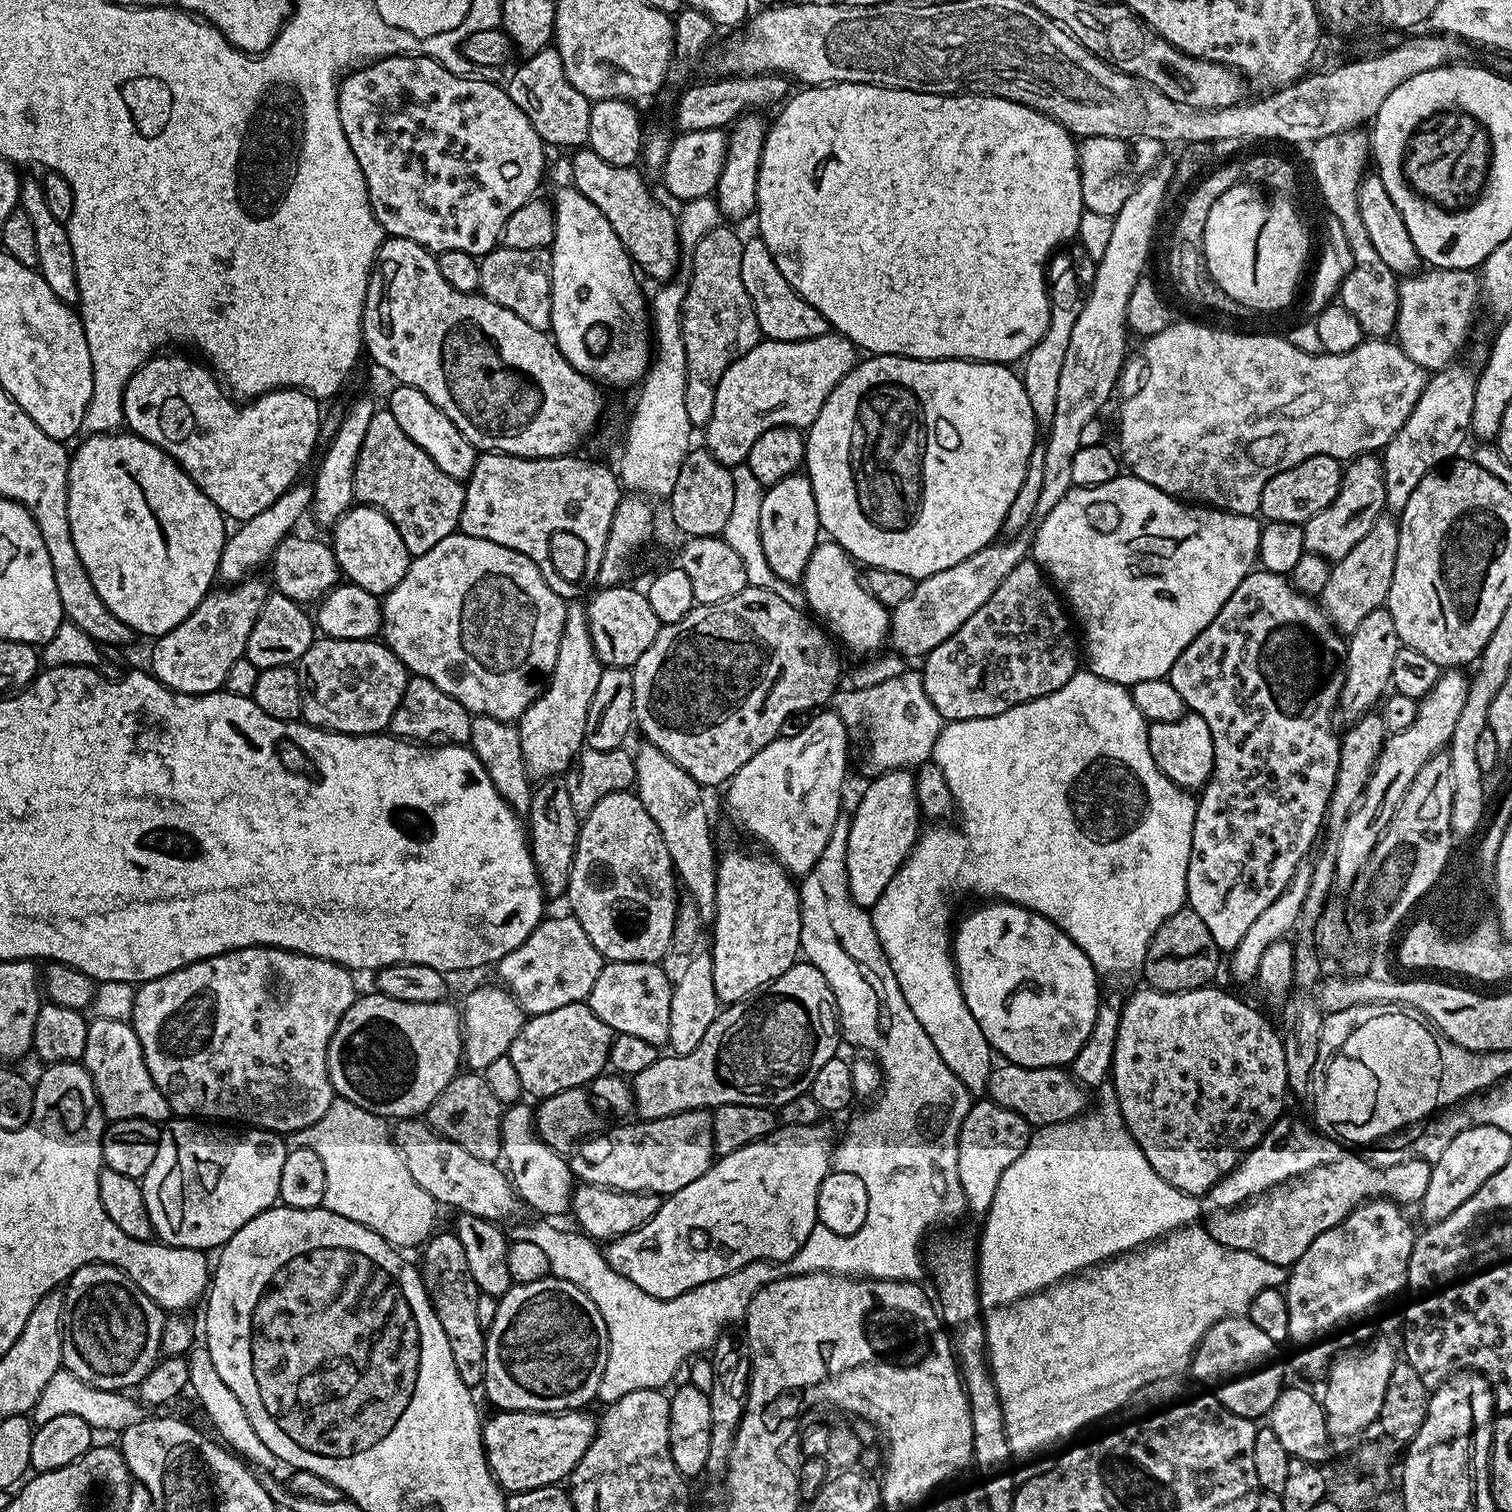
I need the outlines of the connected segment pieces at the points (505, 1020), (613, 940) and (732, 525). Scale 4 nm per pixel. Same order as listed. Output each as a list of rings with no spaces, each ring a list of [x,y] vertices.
[[[499,983],[484,984],[476,988],[462,1003],[462,1027],[464,1029],[463,1063],[472,1070],[483,1070],[498,1058],[507,1056],[514,1038],[522,1030],[526,1013],[521,1010],[507,988]]]
[[[635,791],[606,794],[606,798],[581,819],[566,901],[572,907],[569,908],[571,915],[575,916],[582,930],[586,930],[586,938],[594,942],[605,961],[660,964],[663,956],[671,953],[678,903],[677,884],[670,850],[666,850],[666,842],[662,842],[654,818],[646,814],[646,806],[642,806]]]
[[[747,463],[735,465],[732,468],[732,477],[734,478],[733,509],[730,510],[729,521],[726,522],[726,526],[721,532],[723,540],[730,544],[744,562],[747,580],[751,587],[768,588],[772,593],[778,594],[784,602],[789,603],[790,606],[805,611],[807,600],[803,589],[789,580],[778,578],[770,570],[769,564],[765,562],[761,540],[761,502],[765,493],[764,485],[754,478],[754,470],[750,470]]]

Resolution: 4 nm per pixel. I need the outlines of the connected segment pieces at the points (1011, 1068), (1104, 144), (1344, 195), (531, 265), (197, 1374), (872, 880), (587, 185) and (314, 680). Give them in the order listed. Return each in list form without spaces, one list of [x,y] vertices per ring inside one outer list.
[[[1000,1062],[997,1068],[995,1065],[989,1071],[986,1085],[987,1099],[998,1106],[1006,1106],[1006,1110],[1014,1110],[1014,1114],[1022,1114],[1033,1129],[1061,1124],[1081,1115],[1089,1107],[1088,1096],[1084,1092],[1087,1092],[1085,1085],[1072,1079],[1063,1067],[1027,1068],[1007,1062]]]
[[[1086,136],[1079,141],[1076,157],[1080,163],[1080,181],[1082,182],[1082,202],[1089,213],[1096,216],[1114,218],[1126,198],[1134,194],[1140,181],[1161,163],[1162,145],[1154,138],[1139,136],[1137,140],[1106,138],[1105,136]]]
[[[1351,128],[1338,134],[1326,134],[1326,138],[1313,140],[1312,176],[1320,187],[1320,196],[1329,213],[1338,218],[1345,232],[1343,243],[1348,246],[1351,257],[1350,267],[1340,284],[1338,300],[1346,310],[1350,310],[1352,319],[1368,338],[1388,338],[1396,331],[1398,318],[1398,283],[1397,273],[1382,262],[1366,226],[1362,226],[1362,216],[1358,210],[1358,190],[1360,181],[1370,164],[1370,136],[1360,128]]]
[[[497,246],[485,256],[479,257],[479,291],[490,302],[506,306],[506,310],[518,314],[525,322],[530,322],[538,330],[551,329],[550,306],[552,305],[552,253],[548,248],[534,250],[510,250]]]
[[[193,1347],[186,1359],[190,1370],[188,1382],[191,1391],[196,1391],[196,1396],[200,1399],[200,1404],[204,1407],[209,1422],[216,1427],[217,1433],[215,1432],[215,1435],[229,1449],[232,1449],[238,1456],[245,1458],[251,1465],[261,1464],[261,1469],[271,1469],[271,1464],[277,1463],[276,1456],[270,1454],[266,1442],[262,1442],[262,1438],[258,1438],[257,1432],[254,1431],[254,1426],[250,1426],[250,1418],[246,1418],[246,1410],[242,1410],[242,1402],[238,1402],[238,1398],[234,1398],[234,1390],[230,1390],[226,1386],[226,1382],[222,1382],[221,1376],[218,1375],[218,1369],[214,1366],[214,1358],[210,1358],[208,1347]]]
[[[903,768],[893,772],[882,773],[875,779],[869,779],[856,804],[856,813],[852,816],[852,825],[846,829],[846,878],[850,884],[850,894],[858,906],[871,909],[882,898],[886,886],[890,886],[890,878],[900,873],[904,859],[912,852],[922,831],[922,815],[918,798],[915,794],[915,775]]]
[[[587,146],[573,151],[571,156],[571,187],[590,198],[590,202],[594,202],[594,206],[598,206],[602,214],[606,214],[606,222],[614,226],[614,234],[618,234],[622,246],[632,258],[633,265],[643,275],[645,272],[646,275],[660,280],[656,282],[671,281],[675,277],[672,275],[676,272],[676,263],[682,255],[678,220],[674,212],[663,208],[648,193],[648,188],[644,185],[643,178],[636,173],[635,167],[610,166],[602,162],[602,158],[598,158],[598,154],[594,154]]]
[[[317,638],[312,641],[310,650],[306,650],[306,654],[302,654],[302,658],[298,661],[298,671],[300,673],[300,689],[302,690],[303,723],[313,724],[315,728],[325,728],[327,732],[341,732],[351,736],[371,736],[383,733],[388,727],[394,710],[398,710],[398,702],[402,702],[402,694],[406,690],[410,679],[410,673],[404,667],[404,663],[389,650],[387,644],[376,638],[370,640],[330,640],[327,638]]]

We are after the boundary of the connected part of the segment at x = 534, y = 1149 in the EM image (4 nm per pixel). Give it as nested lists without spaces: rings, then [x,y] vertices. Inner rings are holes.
[[[524,1102],[507,1105],[504,1110],[504,1121],[500,1127],[502,1156],[506,1163],[506,1171],[511,1179],[516,1195],[525,1200],[530,1207],[544,1218],[556,1218],[569,1211],[572,1202],[574,1177],[572,1165],[563,1155],[556,1153],[546,1142],[536,1135],[534,1112]]]

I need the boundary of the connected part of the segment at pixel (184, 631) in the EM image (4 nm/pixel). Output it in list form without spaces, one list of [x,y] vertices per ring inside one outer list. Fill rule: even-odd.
[[[256,579],[241,580],[233,588],[220,586],[220,589],[209,591],[173,632],[155,637],[151,675],[168,688],[191,696],[221,691],[230,666],[244,655],[250,630],[254,630],[254,622],[270,595],[269,585]]]

